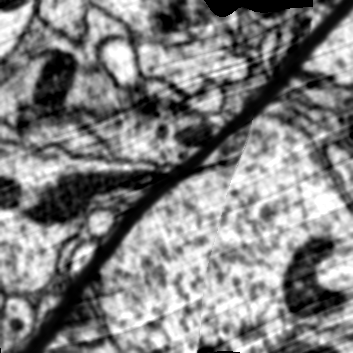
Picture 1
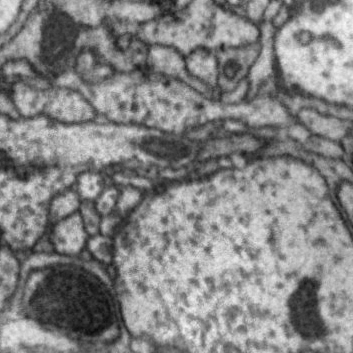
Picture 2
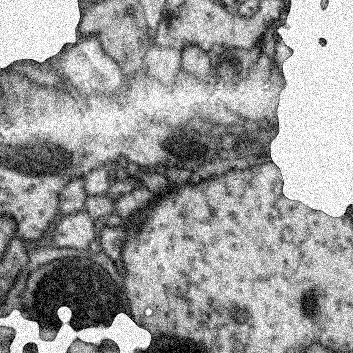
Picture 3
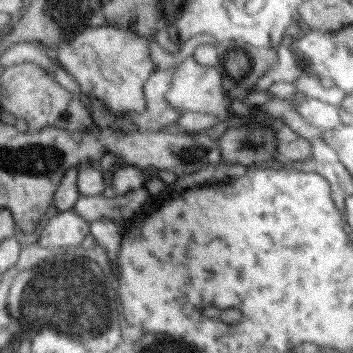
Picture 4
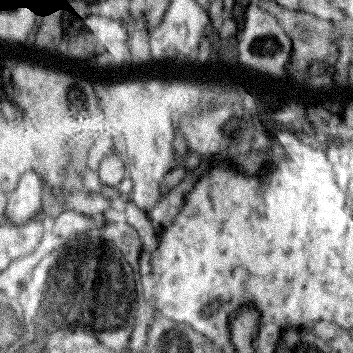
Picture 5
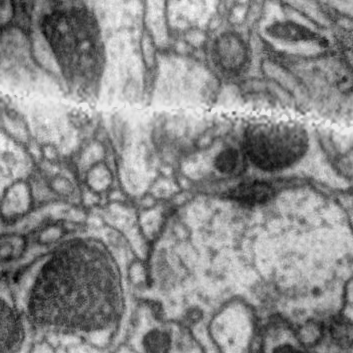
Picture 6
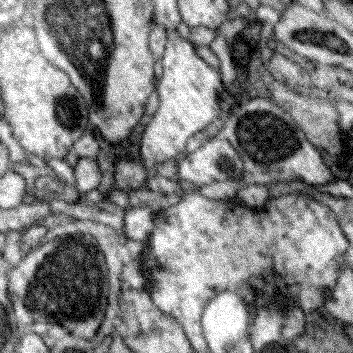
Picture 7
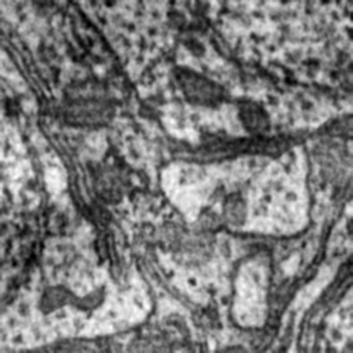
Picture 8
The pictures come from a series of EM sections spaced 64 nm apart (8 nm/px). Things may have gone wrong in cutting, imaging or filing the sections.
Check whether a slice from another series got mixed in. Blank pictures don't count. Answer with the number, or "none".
8

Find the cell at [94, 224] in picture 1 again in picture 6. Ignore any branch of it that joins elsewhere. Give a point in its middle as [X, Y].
[99, 178]

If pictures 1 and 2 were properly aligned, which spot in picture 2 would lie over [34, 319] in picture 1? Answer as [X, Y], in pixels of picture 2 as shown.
[21, 282]

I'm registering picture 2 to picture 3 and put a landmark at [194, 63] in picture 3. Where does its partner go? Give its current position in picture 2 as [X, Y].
[201, 60]

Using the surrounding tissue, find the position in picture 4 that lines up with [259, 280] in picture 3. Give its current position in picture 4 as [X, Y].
[251, 282]

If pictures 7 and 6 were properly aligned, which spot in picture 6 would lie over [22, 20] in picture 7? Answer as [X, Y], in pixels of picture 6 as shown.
[12, 19]

